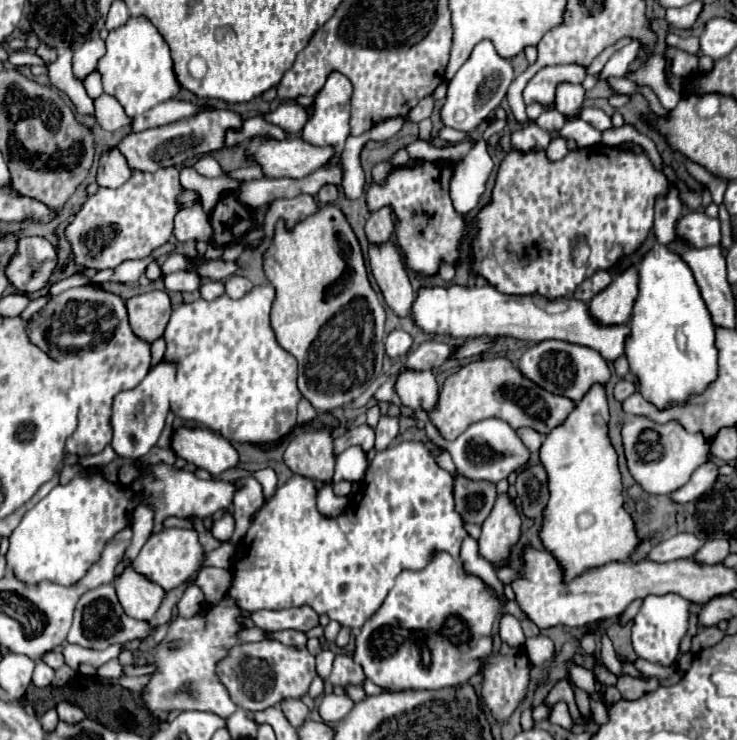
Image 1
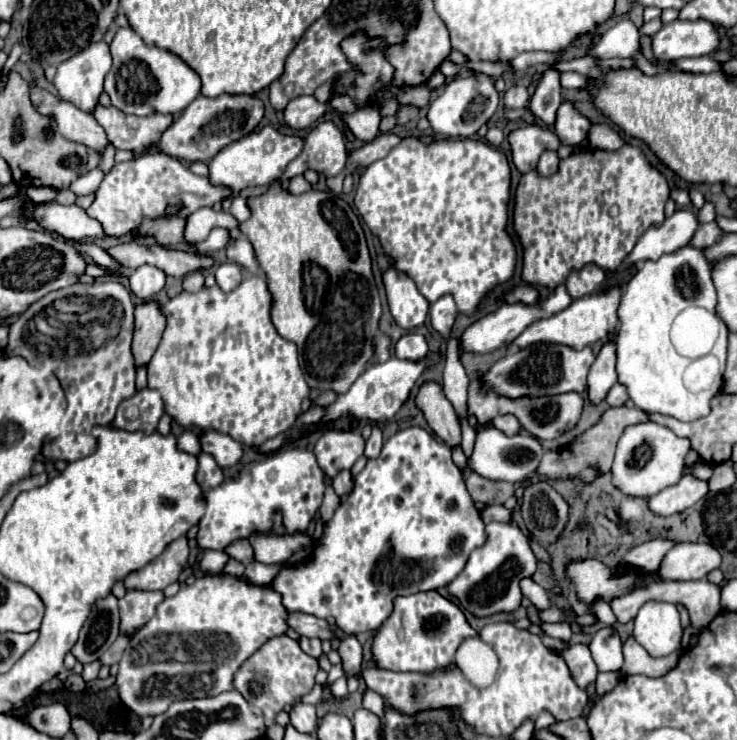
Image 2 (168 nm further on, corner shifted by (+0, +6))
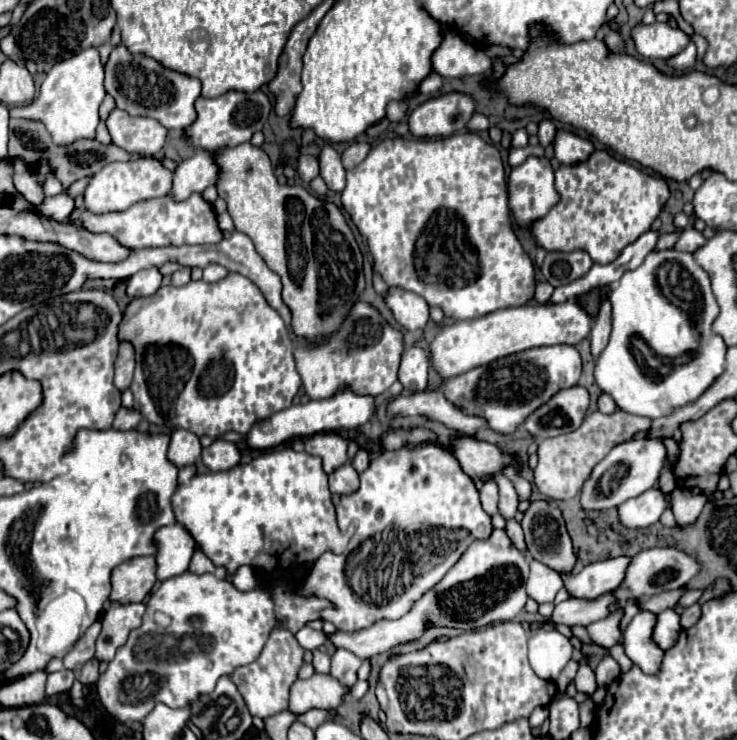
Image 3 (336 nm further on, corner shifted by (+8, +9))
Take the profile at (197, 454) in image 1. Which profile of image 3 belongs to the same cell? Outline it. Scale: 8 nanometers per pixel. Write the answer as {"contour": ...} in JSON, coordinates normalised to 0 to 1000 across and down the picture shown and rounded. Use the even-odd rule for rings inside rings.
{"contour":[[[292,595],[284,605],[275,605],[273,622],[286,638],[297,638],[297,635],[319,632],[327,622],[327,614],[316,597]]]}

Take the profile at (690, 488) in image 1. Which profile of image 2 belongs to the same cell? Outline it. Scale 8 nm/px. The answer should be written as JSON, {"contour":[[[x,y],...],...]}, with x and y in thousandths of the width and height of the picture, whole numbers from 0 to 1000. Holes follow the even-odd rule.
{"contour":[[[929,639],[921,653],[900,661],[900,666],[886,669],[881,674],[881,688],[891,696],[913,696],[946,680],[951,672],[959,669],[959,664],[959,650],[946,647],[938,639]]]}

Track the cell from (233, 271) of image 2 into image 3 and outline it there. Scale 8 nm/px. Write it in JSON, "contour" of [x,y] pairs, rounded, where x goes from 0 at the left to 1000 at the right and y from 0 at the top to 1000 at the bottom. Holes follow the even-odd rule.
{"contour":[[[284,357],[278,365],[275,365],[275,381],[297,381],[300,376],[305,376],[311,368],[308,362],[297,359],[297,357]]]}

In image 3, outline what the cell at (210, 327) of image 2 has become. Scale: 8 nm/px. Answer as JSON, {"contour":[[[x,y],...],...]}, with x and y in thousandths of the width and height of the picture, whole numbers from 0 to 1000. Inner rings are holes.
{"contour":[[[308,370],[303,378],[292,381],[292,384],[281,384],[275,378],[270,381],[256,381],[254,386],[218,386],[208,400],[199,403],[180,403],[172,416],[167,419],[167,432],[161,438],[161,462],[178,462],[180,473],[183,473],[183,508],[178,516],[178,530],[183,535],[183,546],[189,549],[189,557],[194,559],[197,568],[202,568],[205,573],[213,576],[229,576],[229,578],[248,578],[256,581],[262,586],[273,589],[284,589],[284,592],[300,592],[305,584],[324,584],[324,586],[335,586],[338,578],[349,570],[357,568],[379,554],[387,554],[389,549],[395,549],[403,527],[408,524],[408,508],[400,497],[400,484],[398,484],[398,468],[395,459],[389,454],[389,441],[381,432],[381,427],[360,408],[354,392],[332,373],[327,370]]]}

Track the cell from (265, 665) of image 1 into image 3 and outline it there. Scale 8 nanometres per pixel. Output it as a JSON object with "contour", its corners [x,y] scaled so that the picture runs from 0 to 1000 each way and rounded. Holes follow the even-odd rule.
{"contour":[[[373,849],[365,857],[365,865],[351,884],[349,892],[343,892],[335,900],[322,903],[313,911],[313,919],[319,922],[324,938],[330,941],[338,962],[349,970],[362,970],[368,965],[376,965],[392,954],[392,930],[403,919],[403,908],[411,897],[411,876],[400,865],[400,859],[384,849]]]}

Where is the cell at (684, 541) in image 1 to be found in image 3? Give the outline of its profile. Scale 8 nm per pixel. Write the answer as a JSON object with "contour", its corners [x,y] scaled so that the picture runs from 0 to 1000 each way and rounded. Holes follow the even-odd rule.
{"contour":[[[843,751],[843,754],[829,754],[821,759],[799,762],[786,776],[763,776],[767,797],[775,808],[807,811],[815,803],[824,803],[843,789],[853,759],[856,754]]]}

